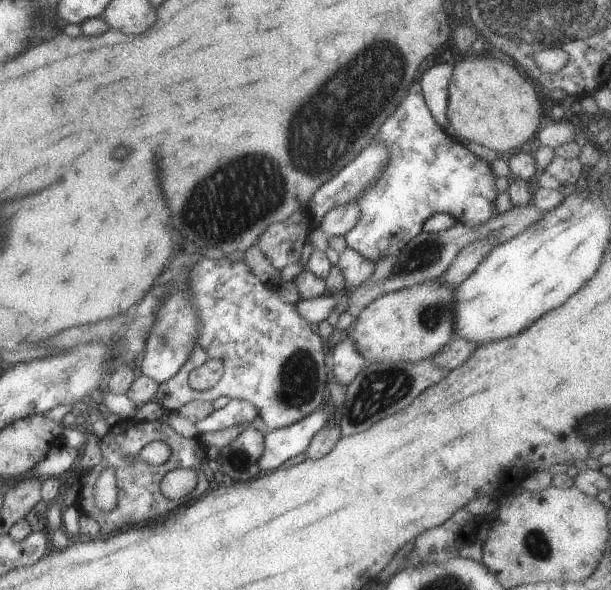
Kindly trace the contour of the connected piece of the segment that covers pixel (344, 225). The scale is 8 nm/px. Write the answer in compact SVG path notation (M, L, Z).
M356 201L330 209L317 225L318 234L325 237L344 236L356 223L360 207Z

